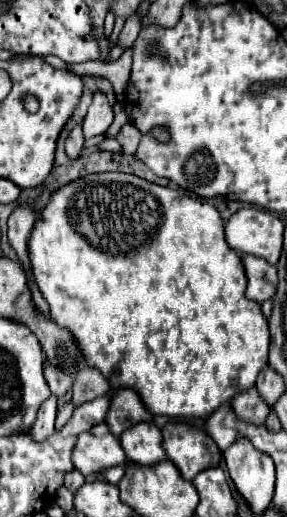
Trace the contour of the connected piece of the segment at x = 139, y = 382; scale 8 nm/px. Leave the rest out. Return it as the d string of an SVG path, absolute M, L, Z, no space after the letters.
M124 172L88 174L68 182L66 186L50 194L48 204L42 210L40 218L36 220L32 234L28 238L28 258L30 258L32 276L44 300L50 306L52 320L74 334L88 366L98 368L106 376L106 380L112 384L112 388L136 390L142 402L146 404L146 408L156 416L162 414L162 416L206 418L220 404L232 400L238 392L252 388L258 378L258 372L268 362L268 342L270 342L268 320L264 318L260 306L254 304L254 300L246 298L246 272L242 268L240 254L226 244L224 222L218 210L210 206L208 202L190 198L178 190L162 188L134 174L124 174Z

